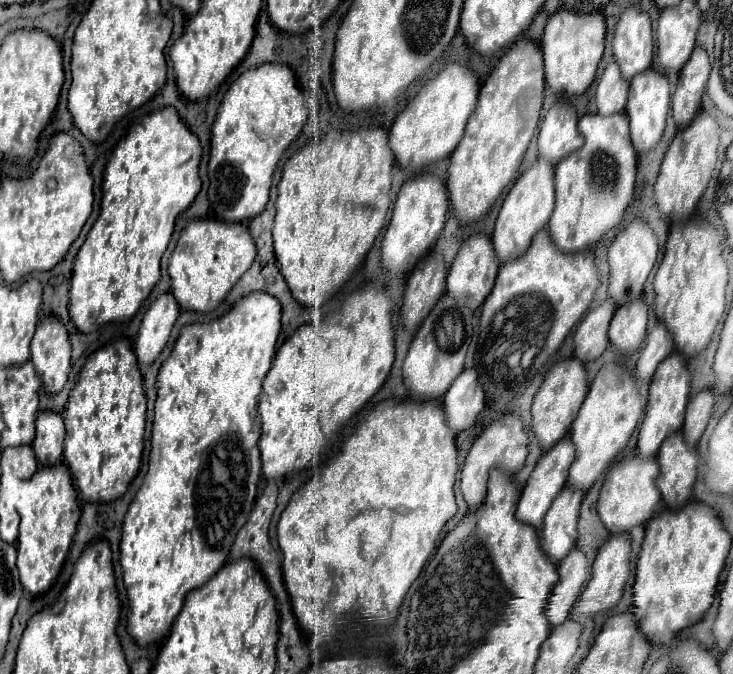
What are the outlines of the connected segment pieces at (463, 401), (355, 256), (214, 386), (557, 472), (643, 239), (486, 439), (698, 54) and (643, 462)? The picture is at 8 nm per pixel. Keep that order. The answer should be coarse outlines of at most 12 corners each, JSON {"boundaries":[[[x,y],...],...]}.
{"boundaries":[[[464,370],[444,396],[448,426],[474,426],[484,408],[476,370]],[[382,128],[328,132],[282,172],[274,250],[321,308],[390,210]],[[280,302],[182,328],[120,540],[144,648],[260,486]],[[574,444],[544,452],[522,490],[516,518],[542,528],[566,484]],[[644,220],[608,250],[608,294],[616,306],[642,296],[658,258]],[[516,414],[476,438],[462,470],[470,514],[484,502],[488,472],[516,474],[528,454]],[[694,48],[672,96],[676,126],[686,128],[696,112],[712,64]],[[622,458],[598,514],[610,534],[646,524],[660,492],[656,458]]]}

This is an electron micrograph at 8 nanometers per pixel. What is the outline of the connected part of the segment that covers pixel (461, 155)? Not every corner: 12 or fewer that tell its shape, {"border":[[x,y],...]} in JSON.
{"border":[[520,38],[450,156],[462,224],[518,176],[544,102],[540,46]]}

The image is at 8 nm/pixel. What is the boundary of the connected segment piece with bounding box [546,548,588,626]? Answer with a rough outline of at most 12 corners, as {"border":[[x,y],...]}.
{"border":[[578,548],[558,564],[560,580],[546,604],[552,626],[568,614],[588,578]]}

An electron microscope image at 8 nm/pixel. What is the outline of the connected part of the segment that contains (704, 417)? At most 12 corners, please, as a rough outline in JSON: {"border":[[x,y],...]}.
{"border":[[712,390],[690,400],[682,426],[692,446],[704,434],[714,402]]}

